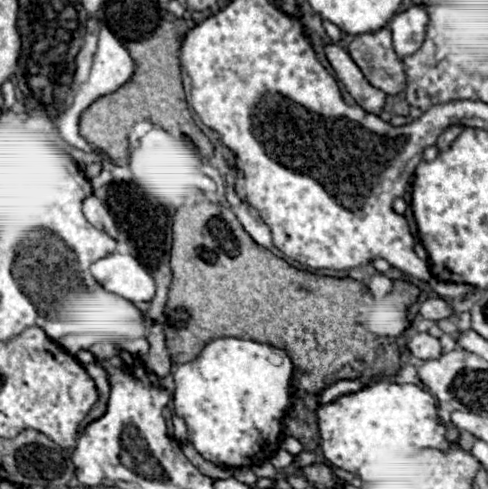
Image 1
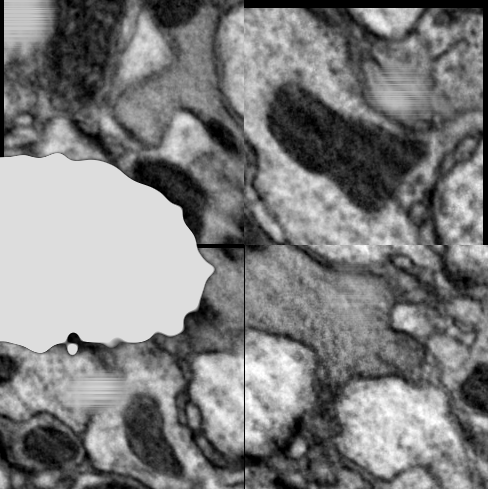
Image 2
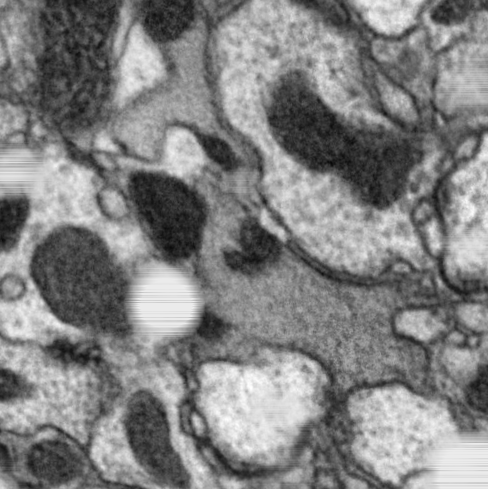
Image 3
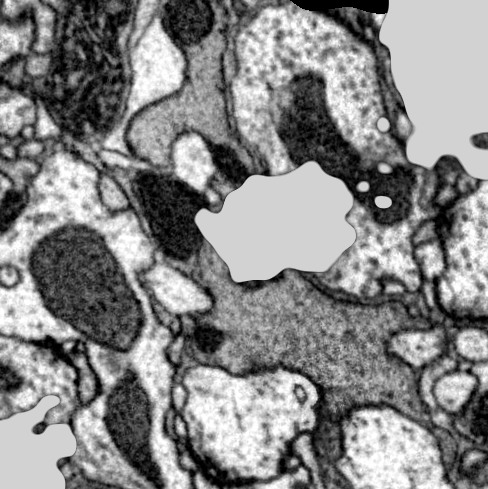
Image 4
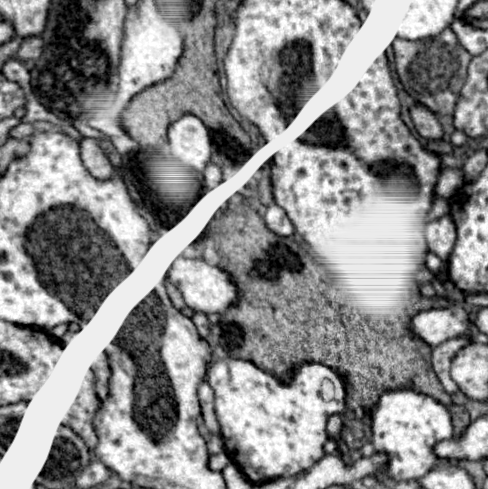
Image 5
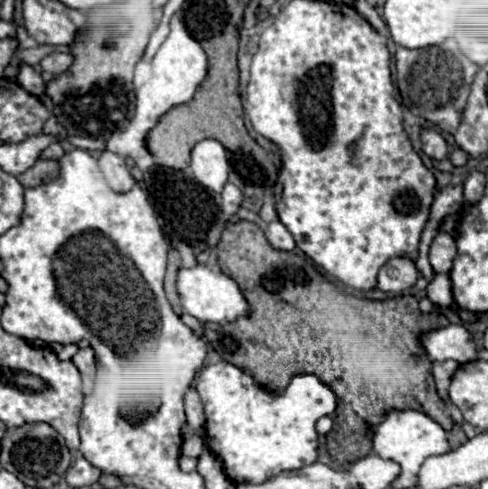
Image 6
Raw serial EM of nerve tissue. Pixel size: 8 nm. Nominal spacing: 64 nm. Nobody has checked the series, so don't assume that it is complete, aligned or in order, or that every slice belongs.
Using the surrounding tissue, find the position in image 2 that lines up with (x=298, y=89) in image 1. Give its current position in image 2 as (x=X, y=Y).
(x=320, y=88)

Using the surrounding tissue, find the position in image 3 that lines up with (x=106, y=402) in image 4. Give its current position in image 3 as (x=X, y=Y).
(x=120, y=403)

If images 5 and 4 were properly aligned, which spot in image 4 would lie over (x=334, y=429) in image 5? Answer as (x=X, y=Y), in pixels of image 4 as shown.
(x=308, y=440)

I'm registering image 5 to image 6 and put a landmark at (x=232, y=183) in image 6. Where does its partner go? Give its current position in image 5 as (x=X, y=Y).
(x=218, y=164)

